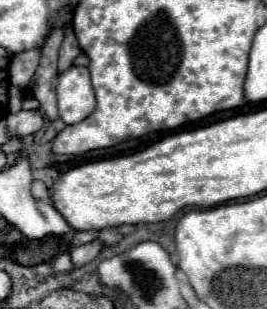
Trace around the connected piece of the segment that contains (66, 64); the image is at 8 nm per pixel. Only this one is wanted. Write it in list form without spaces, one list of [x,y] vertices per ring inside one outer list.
[[[71,27],[65,29],[65,39],[61,43],[61,49],[59,49],[59,73],[69,69],[73,65],[73,59],[81,53],[81,47],[75,39],[75,33]]]

